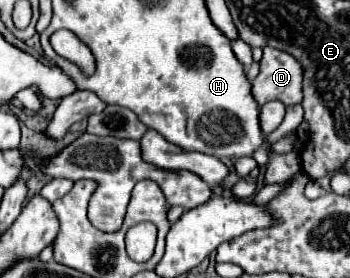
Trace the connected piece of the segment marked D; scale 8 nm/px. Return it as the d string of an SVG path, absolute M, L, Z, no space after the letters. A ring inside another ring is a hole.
M266 46L252 94L258 104L270 100L280 100L286 106L298 104L302 100L302 64L288 52Z

